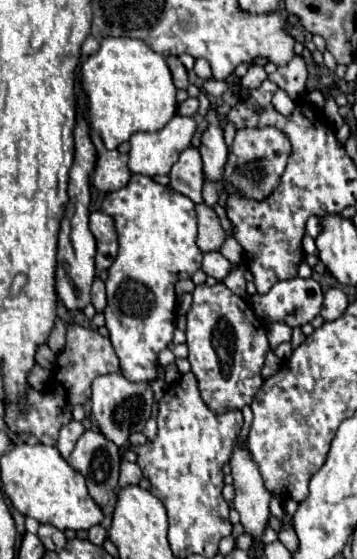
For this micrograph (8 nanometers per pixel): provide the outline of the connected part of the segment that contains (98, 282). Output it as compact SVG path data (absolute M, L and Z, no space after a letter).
M96 277L92 283L92 305L96 307L96 311L104 311L106 307L106 289L100 277Z

